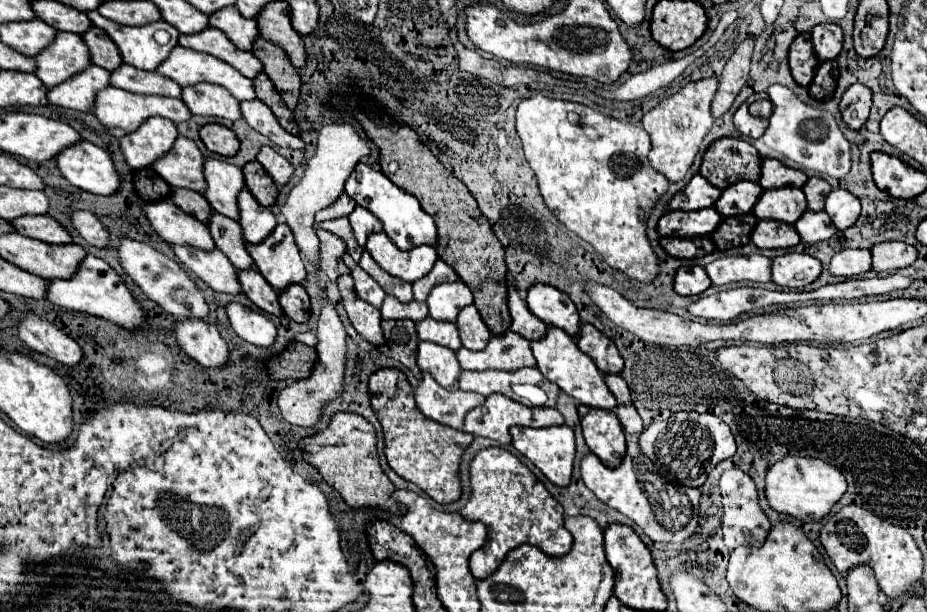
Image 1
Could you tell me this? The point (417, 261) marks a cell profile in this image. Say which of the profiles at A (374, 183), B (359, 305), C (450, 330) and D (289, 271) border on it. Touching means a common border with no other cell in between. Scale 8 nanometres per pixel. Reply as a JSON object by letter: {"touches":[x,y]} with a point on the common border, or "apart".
{"A":{"touches":[405,249]},"B":"apart","C":"apart","D":"apart"}

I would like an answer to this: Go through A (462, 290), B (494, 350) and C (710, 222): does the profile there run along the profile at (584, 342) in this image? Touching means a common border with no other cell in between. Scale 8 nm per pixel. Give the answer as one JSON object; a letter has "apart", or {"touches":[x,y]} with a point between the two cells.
{"A":"apart","B":"apart","C":"apart"}

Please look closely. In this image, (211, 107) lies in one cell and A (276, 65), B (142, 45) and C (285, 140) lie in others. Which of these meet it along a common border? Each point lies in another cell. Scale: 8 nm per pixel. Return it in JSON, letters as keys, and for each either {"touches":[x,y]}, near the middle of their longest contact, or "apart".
{"A":"apart","B":"apart","C":{"touches":[240,109]}}

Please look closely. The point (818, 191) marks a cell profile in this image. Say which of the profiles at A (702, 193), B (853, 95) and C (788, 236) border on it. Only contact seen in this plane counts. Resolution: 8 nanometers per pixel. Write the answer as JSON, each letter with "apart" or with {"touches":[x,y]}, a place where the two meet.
{"A":"apart","B":"apart","C":"apart"}

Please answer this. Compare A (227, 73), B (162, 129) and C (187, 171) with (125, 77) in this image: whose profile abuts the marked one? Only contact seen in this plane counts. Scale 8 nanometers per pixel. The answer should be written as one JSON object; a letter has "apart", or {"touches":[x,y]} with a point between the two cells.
{"A":{"touches":[169,78]},"B":"apart","C":"apart"}

